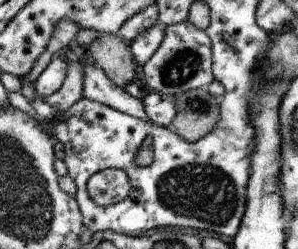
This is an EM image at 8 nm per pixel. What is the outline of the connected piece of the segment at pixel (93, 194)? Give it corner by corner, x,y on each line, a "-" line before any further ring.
119,168
100,171
88,182
91,204
97,206
118,204
129,197
131,190
128,175

